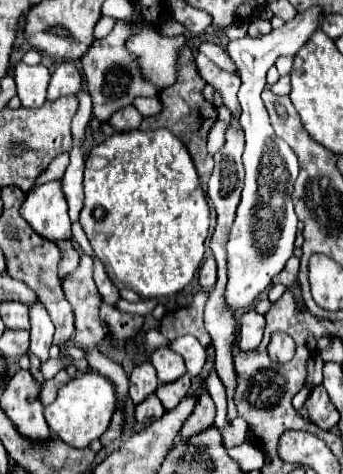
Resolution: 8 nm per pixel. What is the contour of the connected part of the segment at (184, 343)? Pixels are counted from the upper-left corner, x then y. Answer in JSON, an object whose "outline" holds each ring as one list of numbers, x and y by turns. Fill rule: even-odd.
{"outline":[[182,335,174,341,170,341,170,347,182,355,182,359,186,361,188,373,192,377,198,377,206,363,206,351,200,345,200,341,196,341,196,337,192,337,192,335]]}

